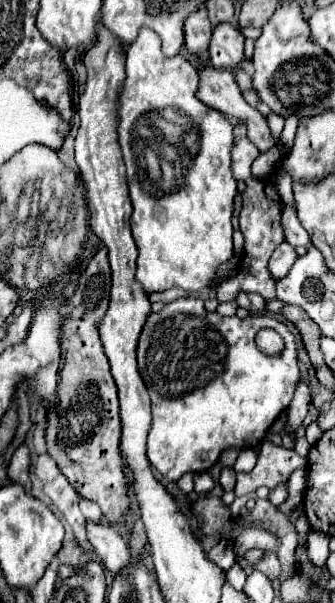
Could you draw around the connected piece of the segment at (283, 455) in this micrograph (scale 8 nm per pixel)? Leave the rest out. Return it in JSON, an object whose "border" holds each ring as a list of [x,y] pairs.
{"border":[[[268,438],[262,442],[260,452],[258,452],[258,462],[252,472],[248,474],[238,474],[236,478],[236,496],[244,496],[250,492],[256,492],[256,488],[266,486],[266,488],[276,488],[278,484],[286,482],[288,476],[304,468],[306,460],[300,458],[294,450],[288,450],[284,446],[274,446]]]}

